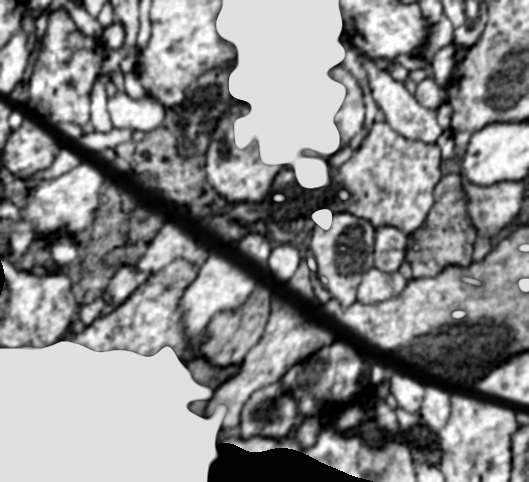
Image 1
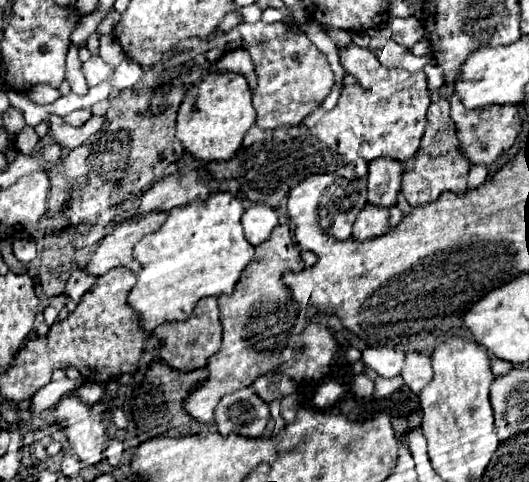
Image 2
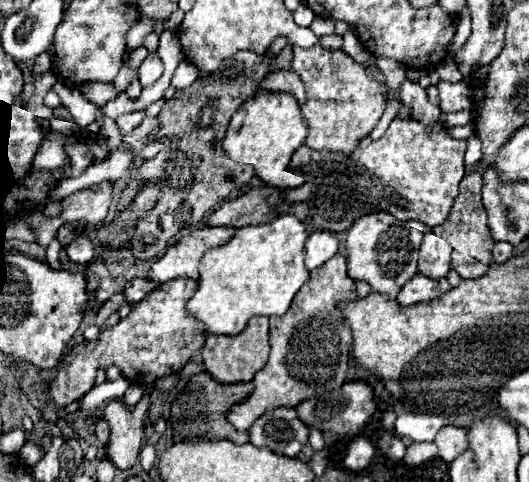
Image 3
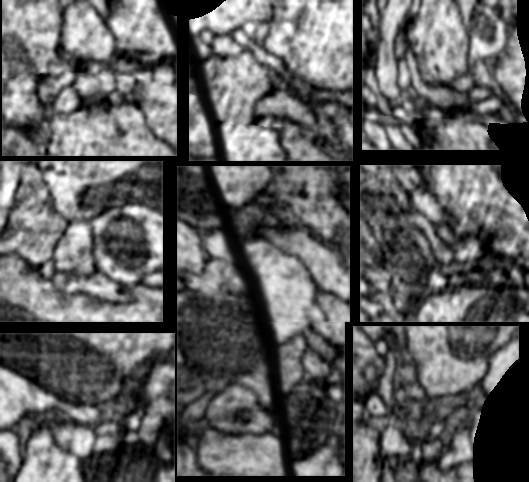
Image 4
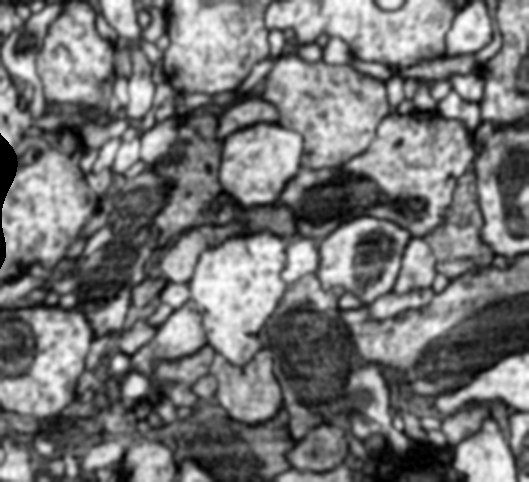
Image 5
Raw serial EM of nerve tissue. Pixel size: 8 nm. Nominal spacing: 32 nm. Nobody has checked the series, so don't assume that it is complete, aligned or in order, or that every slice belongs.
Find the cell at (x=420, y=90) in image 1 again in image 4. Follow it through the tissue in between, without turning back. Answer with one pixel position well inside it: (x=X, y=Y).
(x=68, y=102)

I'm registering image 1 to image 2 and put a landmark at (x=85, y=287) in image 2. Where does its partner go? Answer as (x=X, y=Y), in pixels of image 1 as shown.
(x=136, y=284)

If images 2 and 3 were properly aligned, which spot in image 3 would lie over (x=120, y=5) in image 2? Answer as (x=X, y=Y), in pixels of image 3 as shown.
(x=184, y=5)

